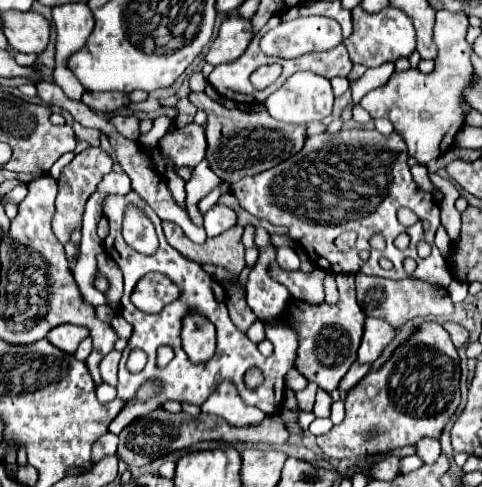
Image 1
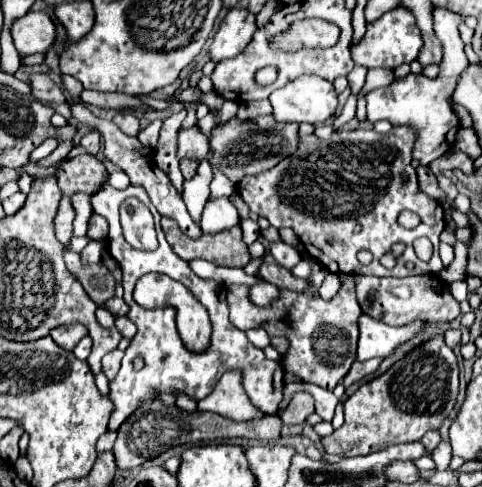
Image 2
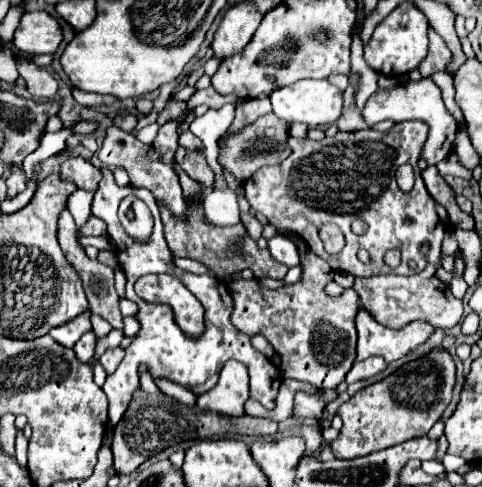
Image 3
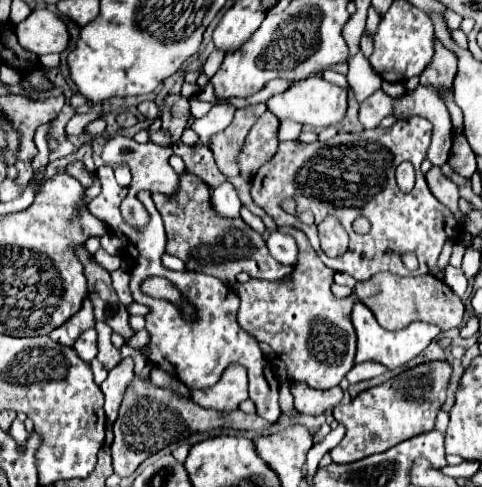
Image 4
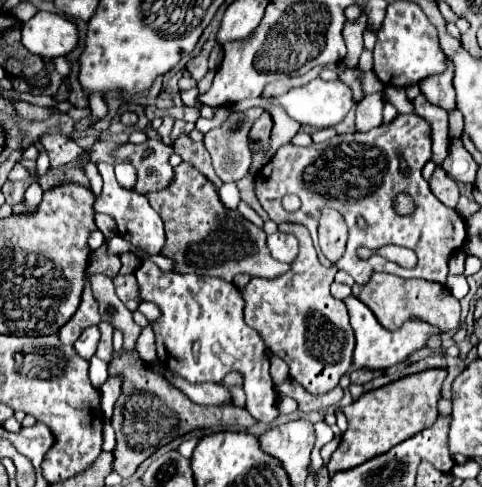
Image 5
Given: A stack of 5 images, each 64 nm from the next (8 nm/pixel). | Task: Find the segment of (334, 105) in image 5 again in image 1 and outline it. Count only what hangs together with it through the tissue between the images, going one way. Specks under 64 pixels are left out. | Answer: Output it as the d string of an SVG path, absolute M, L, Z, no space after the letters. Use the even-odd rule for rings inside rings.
M296 72L276 92L272 92L264 100L268 114L272 118L276 118L280 122L288 122L288 124L308 124L314 120L322 120L322 118L330 116L332 104L334 104L334 94L332 94L330 82L324 76L318 76L312 72Z

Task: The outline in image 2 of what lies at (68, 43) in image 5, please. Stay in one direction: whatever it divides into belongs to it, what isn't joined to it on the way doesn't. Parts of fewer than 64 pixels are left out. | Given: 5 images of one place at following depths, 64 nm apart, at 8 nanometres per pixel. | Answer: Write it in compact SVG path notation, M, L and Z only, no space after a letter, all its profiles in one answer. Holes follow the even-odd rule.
M28 12L12 24L12 40L20 56L48 52L56 40L54 22L46 12Z

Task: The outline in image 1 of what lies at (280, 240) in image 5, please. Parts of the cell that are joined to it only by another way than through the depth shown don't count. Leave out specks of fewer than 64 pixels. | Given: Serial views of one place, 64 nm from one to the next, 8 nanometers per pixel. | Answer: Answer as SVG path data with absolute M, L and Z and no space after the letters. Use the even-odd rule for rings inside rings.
M280 246L278 248L278 266L286 272L294 272L294 270L300 270L300 258L298 254L292 250L292 248L286 248L286 246Z

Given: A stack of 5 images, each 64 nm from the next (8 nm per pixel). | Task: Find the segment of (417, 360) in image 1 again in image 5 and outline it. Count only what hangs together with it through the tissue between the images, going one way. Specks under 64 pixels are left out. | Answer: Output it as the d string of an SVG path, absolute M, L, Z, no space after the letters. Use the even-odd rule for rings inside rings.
M428 368L410 376L404 376L400 380L394 380L382 388L364 392L358 400L354 400L350 406L340 408L348 420L348 430L342 436L336 452L330 456L328 470L348 470L364 460L370 460L378 454L384 454L392 446L396 446L400 440L406 440L408 436L414 436L416 432L422 432L424 428L430 428L438 418L438 400L442 392L442 382L446 378L446 368Z

